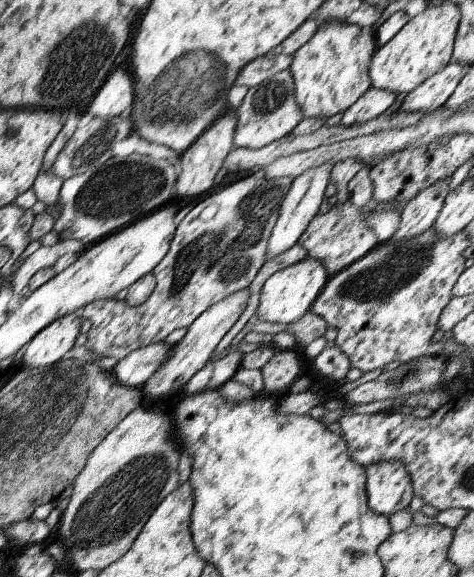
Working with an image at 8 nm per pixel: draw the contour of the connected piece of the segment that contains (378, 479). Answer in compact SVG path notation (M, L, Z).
M394 459L370 463L365 473L367 503L375 513L389 517L408 507L414 483L403 462Z

